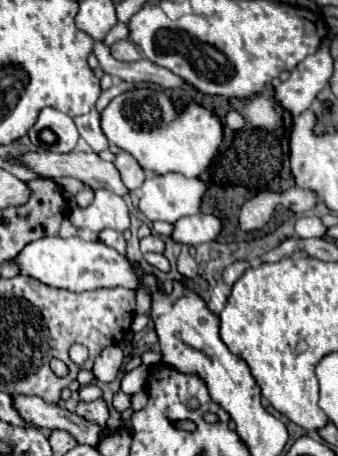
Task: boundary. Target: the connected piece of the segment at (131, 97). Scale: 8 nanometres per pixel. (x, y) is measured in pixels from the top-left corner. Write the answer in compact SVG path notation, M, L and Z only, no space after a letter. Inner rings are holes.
M150 88L116 96L102 112L102 130L112 144L130 152L144 170L156 174L178 172L186 178L200 176L222 142L222 122L216 114L198 104L178 110L164 92Z

